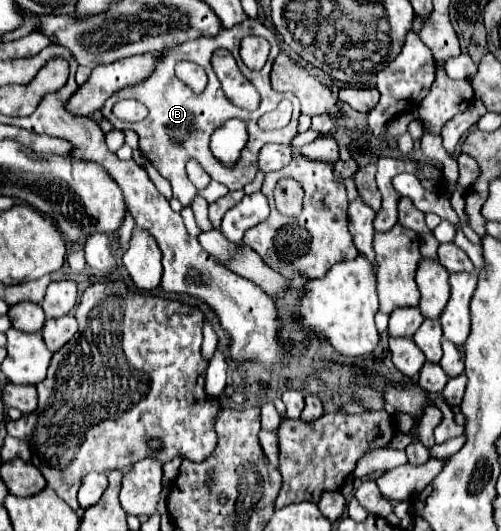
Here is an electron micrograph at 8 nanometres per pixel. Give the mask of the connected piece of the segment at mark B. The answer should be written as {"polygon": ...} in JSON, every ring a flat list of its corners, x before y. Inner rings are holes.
{"polygon":[[246,19,242,21,240,25,234,25,232,29,222,29,218,37,200,37,200,39,194,39,194,41,186,41,178,47,172,47,168,51,164,51,160,57,158,57,158,63,152,71,150,77,146,77,144,81,140,81,138,85,132,85,132,87,126,87,126,89,120,89,118,93,114,93,102,107,102,115,104,119,108,119,116,129,134,129,138,135,140,135,140,151,142,155,160,171,160,175,164,179,170,181,172,189,174,189,174,197,180,199,182,205,190,205,192,199,196,197,196,187,190,183,188,175,186,175,186,159,188,157,194,157,198,159,198,163,204,167,204,171,216,179,218,183,226,185,230,191,236,191,236,189,242,189,244,185,252,183,256,173,258,173,258,153,260,149,266,145,266,143,286,143,290,145,292,139,298,135,298,115,300,115,300,105,298,105,298,99,292,95,292,93,278,93,272,89,270,85,270,67,274,63,278,55,278,39,276,35,260,21,260,19],[246,35,260,35,264,39,270,41,270,57,266,61,266,65,260,69,260,71,252,71,244,65,244,61,240,59,238,55,238,47,240,47,240,39,246,37],[216,49,228,49,242,74,256,87,262,101,260,101,260,107,256,111,244,111,244,109,238,109,236,105,232,105,226,95,222,93,220,85,218,85,218,77,214,75,212,71,212,65,210,65,210,57],[180,59,192,59,192,61,198,61,198,65,202,65,208,73,208,85,202,93,192,93,192,89,188,85,184,85,178,77,174,77,174,65,176,61],[120,99,138,99,142,101,146,107,148,107,148,117,140,123,114,123,114,115,112,115,112,105,114,101,120,101],[282,99,290,99,294,103,294,119,280,131,262,131,258,129,256,121,276,109,276,105,282,101],[232,117,240,117,246,121,248,125,248,133,250,133,249,140,246,147,242,150,242,159,238,161,238,165,234,169,222,169,222,165,214,159,212,151,210,151,210,135,214,133,214,129,218,129,218,125,222,125,224,121,232,119]]}

